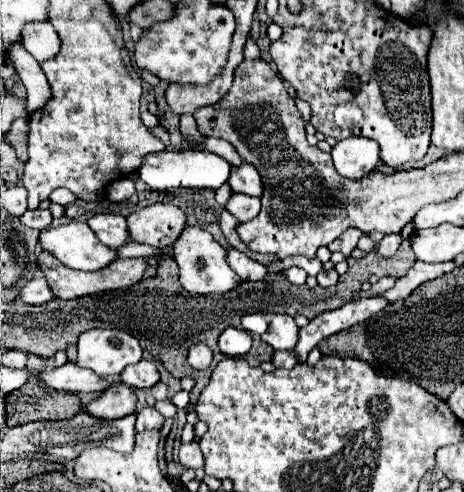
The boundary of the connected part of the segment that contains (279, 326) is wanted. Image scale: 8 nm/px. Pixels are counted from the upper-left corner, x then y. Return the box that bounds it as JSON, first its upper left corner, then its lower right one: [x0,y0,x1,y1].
[242,314,298,350]

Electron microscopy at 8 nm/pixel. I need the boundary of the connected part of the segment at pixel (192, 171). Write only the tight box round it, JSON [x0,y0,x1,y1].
[140,150,232,192]

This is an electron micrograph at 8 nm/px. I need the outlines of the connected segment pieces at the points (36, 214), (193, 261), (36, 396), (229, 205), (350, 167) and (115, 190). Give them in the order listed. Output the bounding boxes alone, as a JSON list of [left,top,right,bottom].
[[20,208,52,230],[174,226,238,296],[6,380,82,426],[226,194,260,222],[332,136,378,180],[107,178,136,202]]

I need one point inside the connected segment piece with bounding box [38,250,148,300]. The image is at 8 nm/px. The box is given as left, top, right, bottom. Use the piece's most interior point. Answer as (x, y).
(67, 283)

